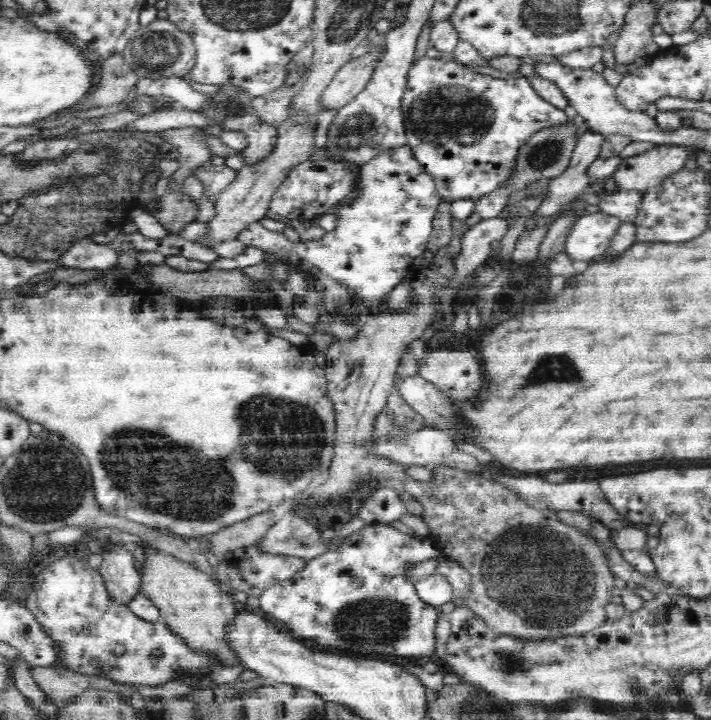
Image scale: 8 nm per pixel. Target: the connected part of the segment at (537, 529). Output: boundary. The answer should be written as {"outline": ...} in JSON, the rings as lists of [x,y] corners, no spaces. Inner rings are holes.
{"outline":[[[434,466],[431,468],[431,476],[427,480],[414,480],[409,479],[406,483],[406,490],[410,493],[414,499],[416,499],[422,505],[423,512],[421,514],[422,520],[428,526],[427,538],[434,545],[434,548],[439,552],[443,552],[450,559],[459,562],[471,576],[471,584],[467,586],[466,592],[454,593],[448,601],[452,601],[455,608],[466,609],[472,611],[478,618],[482,619],[486,626],[490,627],[490,630],[494,631],[497,635],[508,635],[511,637],[522,638],[556,638],[556,636],[576,636],[578,630],[576,630],[576,624],[582,626],[582,618],[576,618],[580,614],[586,614],[588,612],[588,606],[592,602],[592,590],[600,588],[602,584],[602,590],[610,590],[614,588],[612,586],[615,580],[614,576],[610,574],[607,566],[606,557],[604,553],[600,551],[600,547],[592,541],[582,535],[580,529],[572,527],[570,524],[563,523],[558,517],[558,513],[552,509],[538,509],[533,505],[523,501],[520,497],[514,493],[506,490],[506,487],[494,483],[490,479],[486,480],[480,476],[479,478],[473,478],[470,474],[461,471],[444,472],[444,470],[434,470]]]}

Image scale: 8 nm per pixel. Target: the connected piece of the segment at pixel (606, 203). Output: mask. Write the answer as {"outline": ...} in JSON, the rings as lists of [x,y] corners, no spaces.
{"outline":[[[619,188],[611,193],[606,192],[598,207],[601,212],[617,217],[621,222],[634,222],[646,194],[648,192],[637,189]]]}

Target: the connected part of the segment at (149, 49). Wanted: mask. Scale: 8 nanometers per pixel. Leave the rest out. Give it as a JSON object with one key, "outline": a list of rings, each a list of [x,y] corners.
{"outline":[[[155,19],[148,26],[141,27],[135,36],[132,36],[130,43],[123,50],[124,63],[133,68],[134,74],[140,79],[159,81],[170,77],[182,77],[194,66],[195,48],[192,39],[186,34],[178,31],[175,24],[166,19]]]}

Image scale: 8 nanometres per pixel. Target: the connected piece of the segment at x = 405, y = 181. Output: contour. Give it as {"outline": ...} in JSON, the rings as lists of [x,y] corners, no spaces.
{"outline":[[[408,145],[393,150],[391,153],[386,151],[372,162],[361,166],[356,172],[354,186],[354,198],[348,203],[346,201],[339,203],[333,212],[336,216],[336,228],[332,232],[326,232],[319,240],[306,241],[300,244],[288,243],[288,239],[283,234],[271,232],[259,222],[248,226],[237,239],[268,253],[288,250],[289,246],[309,265],[316,266],[331,279],[343,284],[344,287],[348,287],[351,294],[355,295],[360,306],[373,313],[390,313],[393,310],[386,305],[388,294],[398,284],[402,284],[406,280],[411,283],[416,282],[427,272],[424,267],[416,266],[414,260],[420,258],[427,251],[426,242],[428,242],[428,237],[433,232],[432,221],[443,199],[440,198],[432,177],[414,159]]]}

